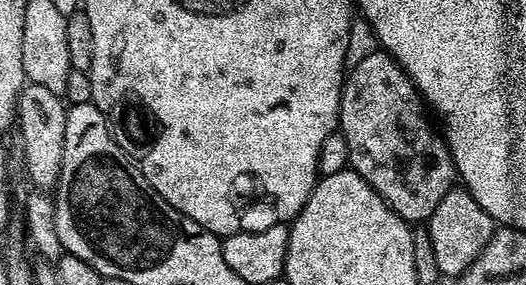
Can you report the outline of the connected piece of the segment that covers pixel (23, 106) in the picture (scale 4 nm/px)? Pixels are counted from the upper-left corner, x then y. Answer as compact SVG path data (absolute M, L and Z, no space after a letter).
M31 84L25 85L16 99L18 130L26 140L27 177L32 177L32 186L52 188L60 181L62 156L64 155L64 133L66 132L66 102L61 95Z

